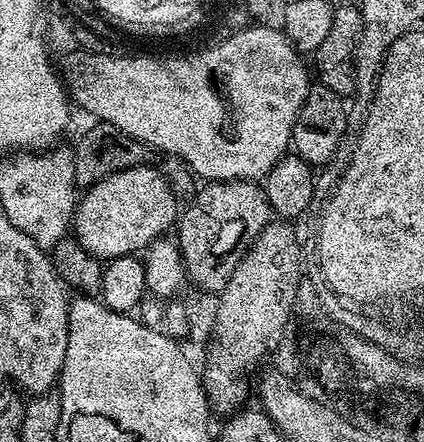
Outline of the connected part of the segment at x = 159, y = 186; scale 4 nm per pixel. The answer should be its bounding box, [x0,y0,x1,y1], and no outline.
[74,164,178,260]

